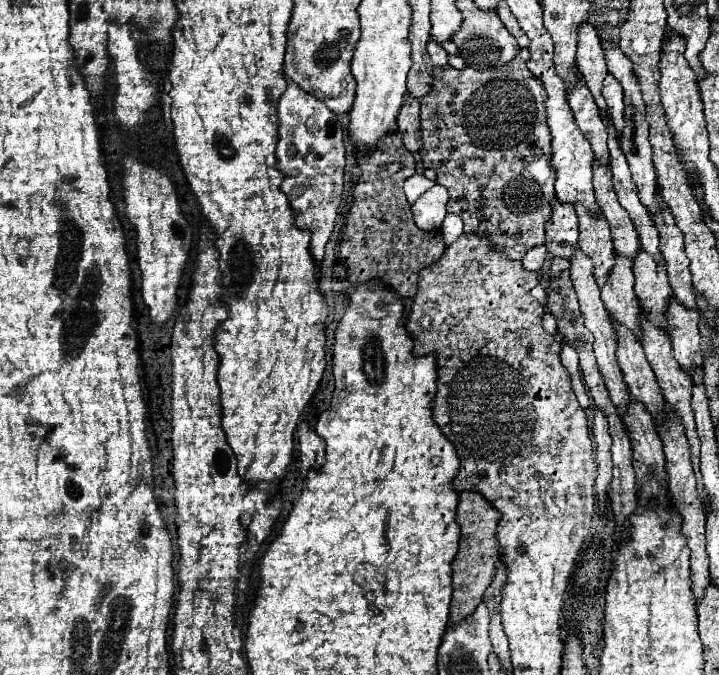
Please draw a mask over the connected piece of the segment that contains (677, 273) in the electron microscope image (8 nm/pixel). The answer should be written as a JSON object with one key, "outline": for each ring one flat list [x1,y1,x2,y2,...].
{"outline":[[663,204,663,212,653,214,653,222,659,230,659,248,665,258,673,296,679,304,685,304,685,308,697,310,697,300,693,294,693,282,689,272,689,258,683,250,683,234,671,216,671,210]]}

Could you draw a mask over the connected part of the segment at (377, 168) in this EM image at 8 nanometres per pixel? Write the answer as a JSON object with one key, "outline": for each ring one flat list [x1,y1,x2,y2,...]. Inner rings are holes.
{"outline":[[395,134,381,138,371,156,359,158,359,168,361,178,353,190,355,200,339,246,339,254,349,268,349,280,365,282,369,278,381,278,383,282,391,284,401,298,413,298,417,292,419,270,437,262,445,252,445,244,437,230,423,232,415,226,403,194,403,182,415,174,415,158]]}

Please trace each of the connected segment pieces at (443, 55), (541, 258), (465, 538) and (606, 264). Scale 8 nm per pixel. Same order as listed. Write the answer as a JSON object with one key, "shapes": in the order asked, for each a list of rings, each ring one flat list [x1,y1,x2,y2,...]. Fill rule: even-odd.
{"shapes":[[[429,42,427,44,427,52,429,52,431,60,433,60,433,66,445,66,445,64,449,64,449,56,447,56,447,52,439,44]],[[537,246,533,250,529,250,525,256,523,256,523,268,525,270,533,270,533,272,539,272,543,268,543,262,545,262,545,246]],[[477,492,459,494,457,506,457,524,461,526,459,550,451,562,453,568,453,600,451,600,451,624,463,622,475,608,483,602,483,592,493,580,495,564,499,562,499,548,495,538,495,528,499,520,499,512,487,504]],[[575,208,579,216,579,248,595,264,595,280,603,288,613,270,613,242,609,234,609,224,603,216,589,216,583,208]]]}

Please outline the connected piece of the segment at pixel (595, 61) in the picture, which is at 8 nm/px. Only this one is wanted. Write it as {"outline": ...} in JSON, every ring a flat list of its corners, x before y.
{"outline":[[589,22,579,24,577,36,579,36,579,40,577,40,579,72,583,74,587,88,595,96,595,102,599,104,601,116,605,116,605,100,601,100,601,84,603,84,603,78,607,76,607,64,605,64,601,38,599,38,595,26]]}

